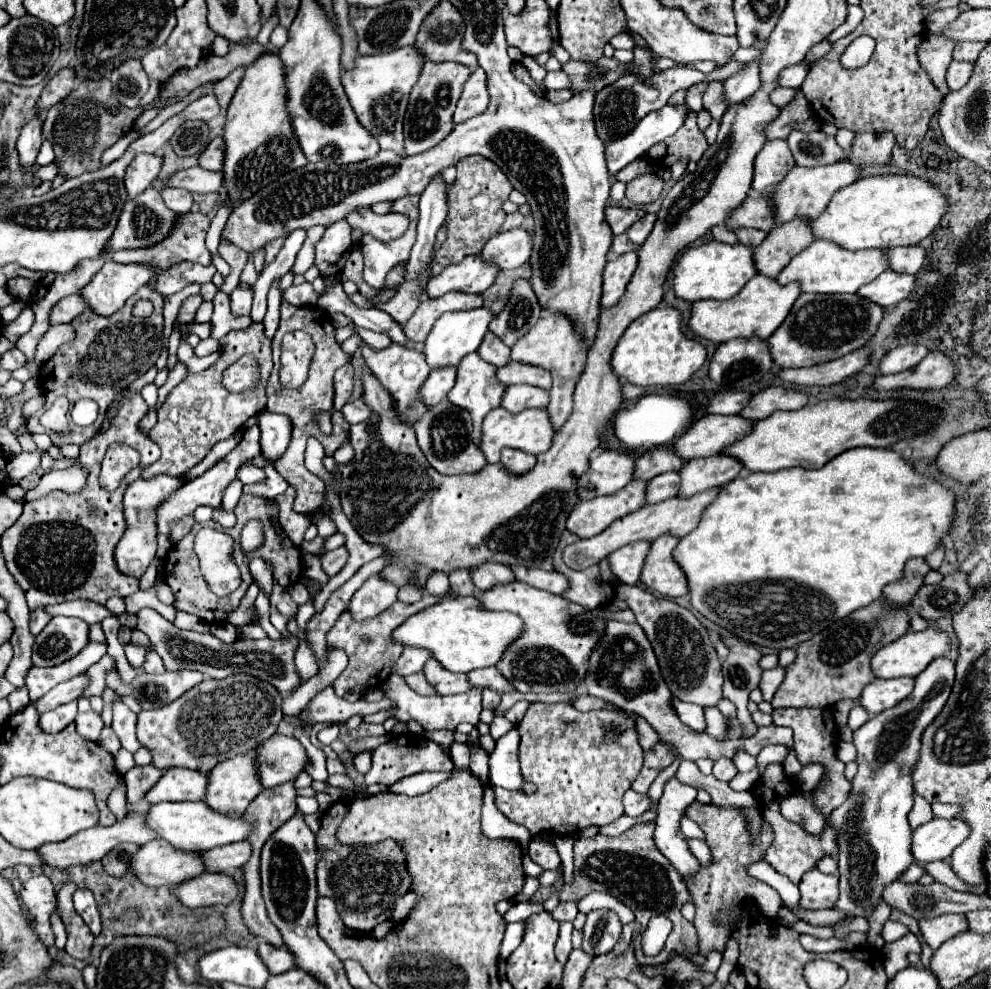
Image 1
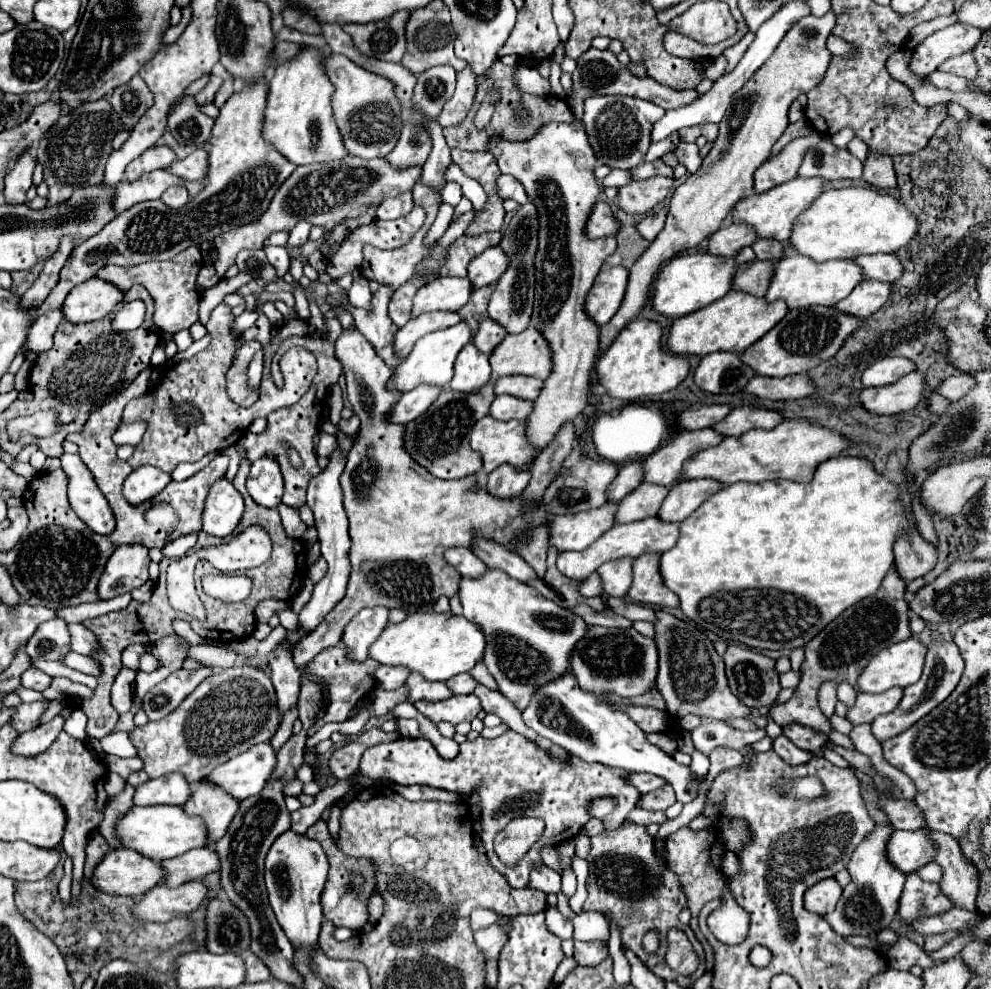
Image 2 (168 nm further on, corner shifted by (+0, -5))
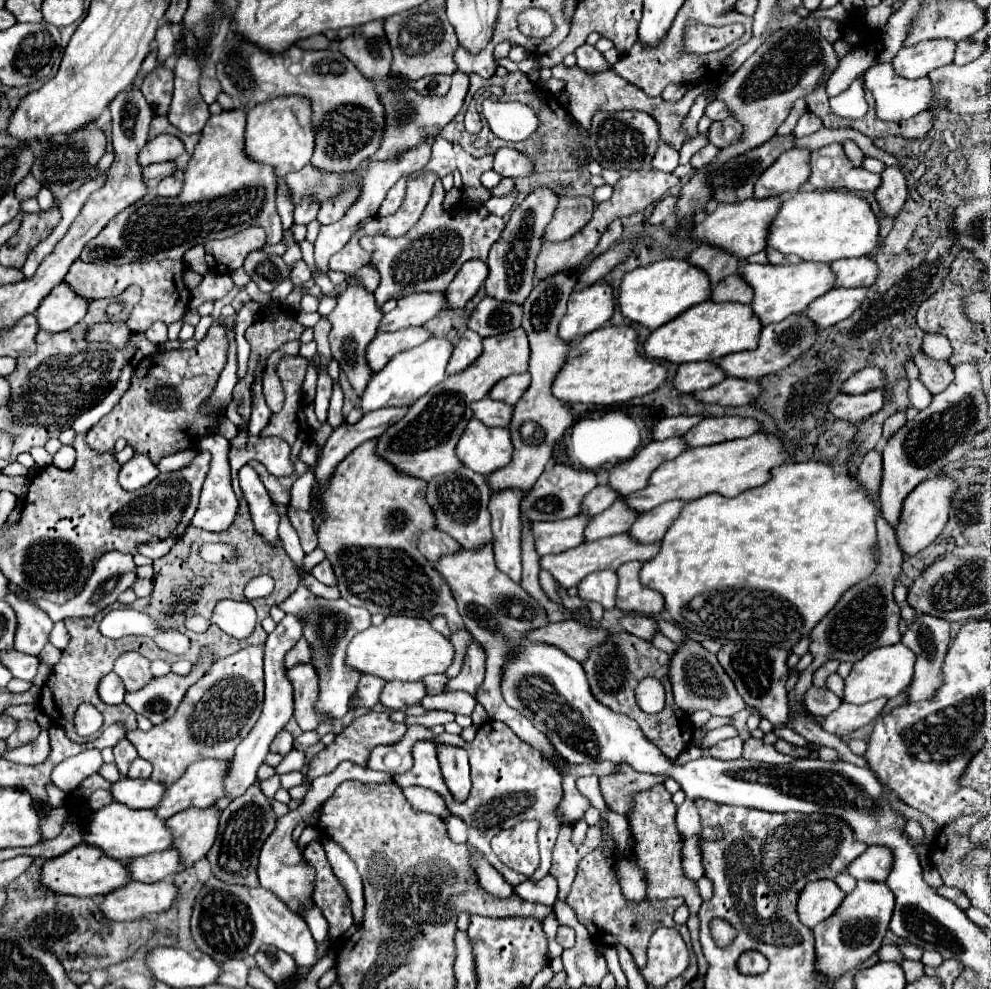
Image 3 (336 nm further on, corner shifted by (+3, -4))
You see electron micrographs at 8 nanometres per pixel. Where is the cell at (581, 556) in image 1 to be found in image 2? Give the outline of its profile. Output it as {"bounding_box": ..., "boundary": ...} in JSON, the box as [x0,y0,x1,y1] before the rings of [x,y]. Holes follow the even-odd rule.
{"bounding_box":[557,517,679,579],"boundary":[[[649,517],[643,521],[633,521],[631,525],[615,525],[607,533],[603,533],[591,547],[585,551],[565,551],[559,553],[557,557],[557,569],[571,579],[587,579],[593,571],[597,571],[603,563],[609,559],[619,559],[619,557],[639,557],[643,553],[665,553],[669,551],[679,539],[679,523],[667,523],[659,517]]]}

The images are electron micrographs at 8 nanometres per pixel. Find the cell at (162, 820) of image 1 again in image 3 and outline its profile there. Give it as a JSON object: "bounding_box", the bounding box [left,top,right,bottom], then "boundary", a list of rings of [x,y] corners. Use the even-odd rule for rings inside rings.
{"bounding_box":[82,802,172,860],"boundary":[[[112,802],[104,808],[98,808],[90,814],[88,824],[82,834],[84,842],[100,848],[106,856],[118,860],[130,860],[136,856],[146,856],[152,852],[160,852],[172,846],[172,834],[166,828],[164,820],[156,816],[154,810],[132,810],[120,802]]]}

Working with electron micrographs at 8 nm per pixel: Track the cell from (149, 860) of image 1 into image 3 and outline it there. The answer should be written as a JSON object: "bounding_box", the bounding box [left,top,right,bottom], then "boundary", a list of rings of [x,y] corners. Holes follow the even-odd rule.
{"bounding_box":[40,842,130,898],"boundary":[[[82,842],[70,848],[68,852],[46,860],[40,872],[40,882],[42,886],[48,886],[56,894],[82,898],[82,896],[104,896],[108,892],[114,892],[116,888],[122,888],[124,884],[128,884],[130,878],[128,878],[128,870],[124,862],[108,858],[104,856],[104,852],[100,852],[100,848],[94,848]]]}

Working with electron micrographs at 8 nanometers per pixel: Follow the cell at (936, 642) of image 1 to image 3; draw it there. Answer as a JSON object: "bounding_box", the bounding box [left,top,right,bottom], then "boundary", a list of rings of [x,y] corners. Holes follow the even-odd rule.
{"bounding_box":[842,642,916,704],"boundary":[[[900,642],[868,652],[868,656],[858,660],[854,664],[854,668],[850,670],[850,674],[844,678],[844,698],[842,698],[842,702],[866,704],[866,702],[876,700],[880,696],[884,696],[884,698],[898,696],[912,682],[914,662],[916,662],[914,652]]]}

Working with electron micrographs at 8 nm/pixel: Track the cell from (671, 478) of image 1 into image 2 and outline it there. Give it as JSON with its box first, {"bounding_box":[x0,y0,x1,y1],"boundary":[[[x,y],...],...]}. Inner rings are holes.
{"bounding_box":[617,483,669,523],"boundary":[[[641,483],[639,489],[631,491],[621,503],[617,511],[617,523],[631,523],[641,521],[645,517],[655,517],[661,509],[663,499],[667,497],[669,487],[665,485],[647,485]]]}

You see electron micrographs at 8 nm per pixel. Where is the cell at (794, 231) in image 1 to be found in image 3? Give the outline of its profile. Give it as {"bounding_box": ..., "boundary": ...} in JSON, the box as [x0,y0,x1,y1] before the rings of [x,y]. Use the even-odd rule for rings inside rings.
{"bounding_box":[712,274,754,304],"boundary":[[[732,274],[724,278],[720,284],[712,288],[712,302],[740,302],[740,304],[750,304],[754,298],[752,288],[738,276]]]}

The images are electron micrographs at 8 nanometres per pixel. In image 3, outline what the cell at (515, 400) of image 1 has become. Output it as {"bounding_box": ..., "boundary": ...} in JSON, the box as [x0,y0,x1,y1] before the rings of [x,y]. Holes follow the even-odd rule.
{"bounding_box":[472,396,512,426],"boundary":[[[488,396],[478,402],[472,402],[472,412],[474,418],[484,422],[486,426],[508,426],[512,420],[512,406],[498,400],[490,400]]]}

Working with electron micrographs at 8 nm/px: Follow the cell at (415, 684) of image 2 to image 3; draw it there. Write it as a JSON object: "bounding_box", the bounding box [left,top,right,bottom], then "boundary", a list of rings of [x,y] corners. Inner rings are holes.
{"bounding_box":[380,682,426,710],"boundary":[[[386,682],[380,692],[380,704],[390,710],[402,710],[418,704],[426,696],[422,682]]]}

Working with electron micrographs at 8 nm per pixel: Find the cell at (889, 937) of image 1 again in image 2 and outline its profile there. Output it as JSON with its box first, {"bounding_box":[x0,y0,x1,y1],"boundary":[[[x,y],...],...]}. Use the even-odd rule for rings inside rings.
{"bounding_box":[887,935,933,971],"boundary":[[[898,935],[896,944],[887,953],[890,968],[908,971],[914,965],[923,969],[933,966],[933,960],[915,942],[907,937]]]}

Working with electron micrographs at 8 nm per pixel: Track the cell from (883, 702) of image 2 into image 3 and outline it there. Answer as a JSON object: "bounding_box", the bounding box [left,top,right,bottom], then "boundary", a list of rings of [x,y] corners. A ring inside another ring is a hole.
{"bounding_box":[822,698,888,738],"boundary":[[[880,698],[880,700],[872,700],[868,704],[856,706],[856,704],[840,704],[838,710],[834,710],[832,714],[828,714],[822,720],[822,730],[836,734],[838,738],[846,738],[848,734],[852,734],[854,730],[870,724],[872,720],[876,720],[884,708],[888,700]]]}

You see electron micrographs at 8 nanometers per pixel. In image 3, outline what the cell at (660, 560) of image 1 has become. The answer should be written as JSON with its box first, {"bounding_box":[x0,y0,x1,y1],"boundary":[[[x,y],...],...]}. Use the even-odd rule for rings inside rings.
{"bounding_box":[616,562,664,616],"boundary":[[[642,562],[622,564],[618,574],[618,590],[616,590],[616,608],[626,614],[642,614],[654,616],[664,610],[664,598],[656,590],[648,590],[640,584],[640,568]]]}

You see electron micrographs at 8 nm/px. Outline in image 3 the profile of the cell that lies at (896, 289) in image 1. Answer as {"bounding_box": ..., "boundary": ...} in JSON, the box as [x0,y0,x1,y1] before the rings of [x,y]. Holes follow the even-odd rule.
{"bounding_box":[802,288,866,328],"boundary":[[[832,288],[820,300],[814,300],[808,304],[808,308],[802,312],[816,324],[816,328],[828,328],[836,322],[848,318],[864,300],[866,288]]]}

